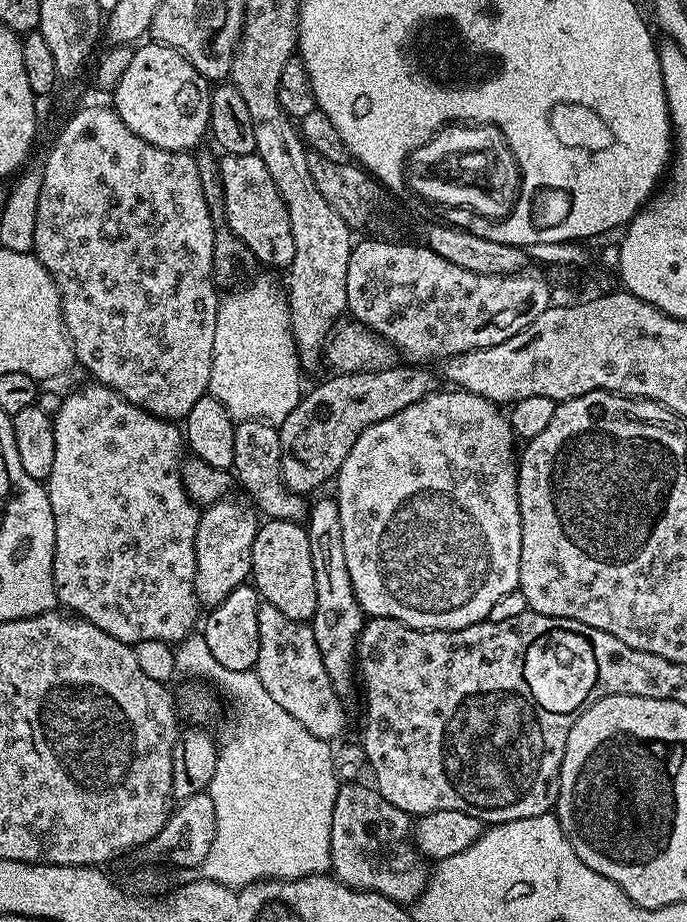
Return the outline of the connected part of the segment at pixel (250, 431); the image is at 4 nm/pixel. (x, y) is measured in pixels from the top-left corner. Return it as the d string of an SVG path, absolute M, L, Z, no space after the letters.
M242 420L234 430L234 462L231 466L235 479L248 491L267 519L307 521L309 501L301 493L291 492L282 478L282 446L277 425L264 420Z

